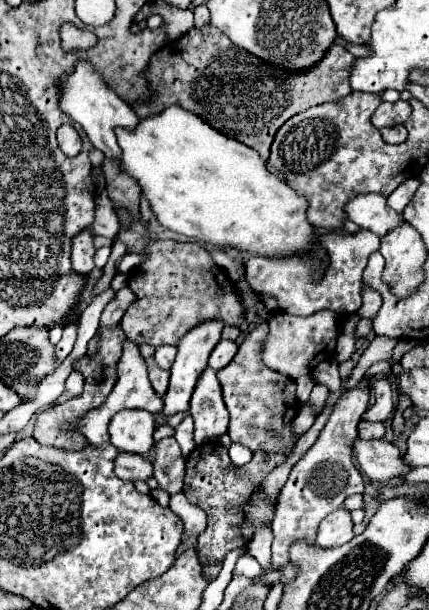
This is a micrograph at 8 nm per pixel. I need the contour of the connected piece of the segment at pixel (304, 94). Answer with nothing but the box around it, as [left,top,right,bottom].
[143,24,355,160]

